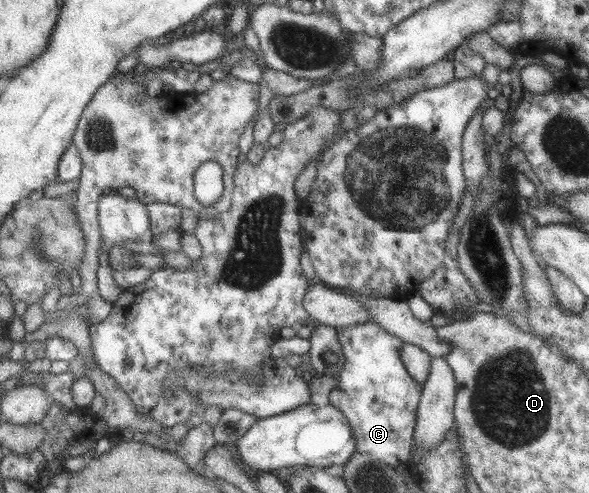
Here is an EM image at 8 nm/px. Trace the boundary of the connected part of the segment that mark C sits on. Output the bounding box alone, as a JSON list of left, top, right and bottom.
[327,322,422,468]

